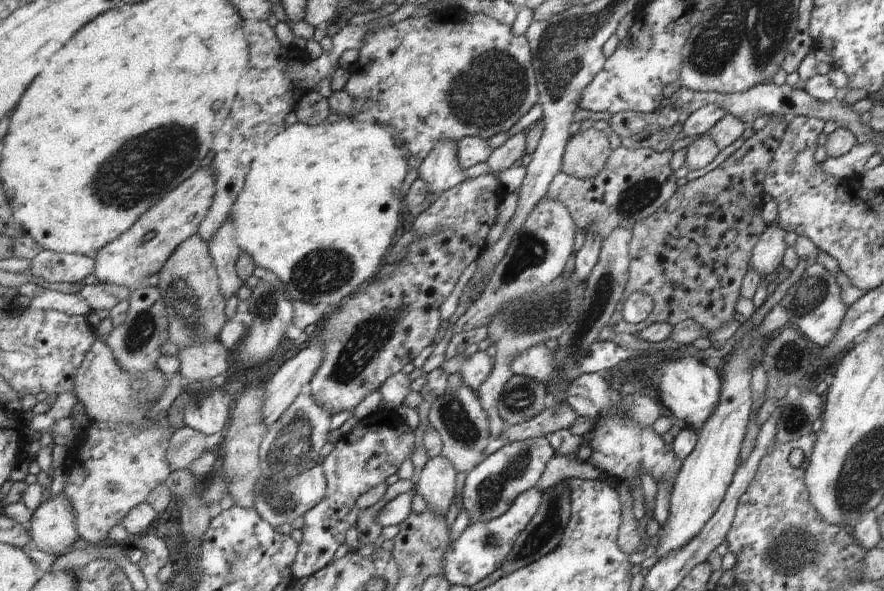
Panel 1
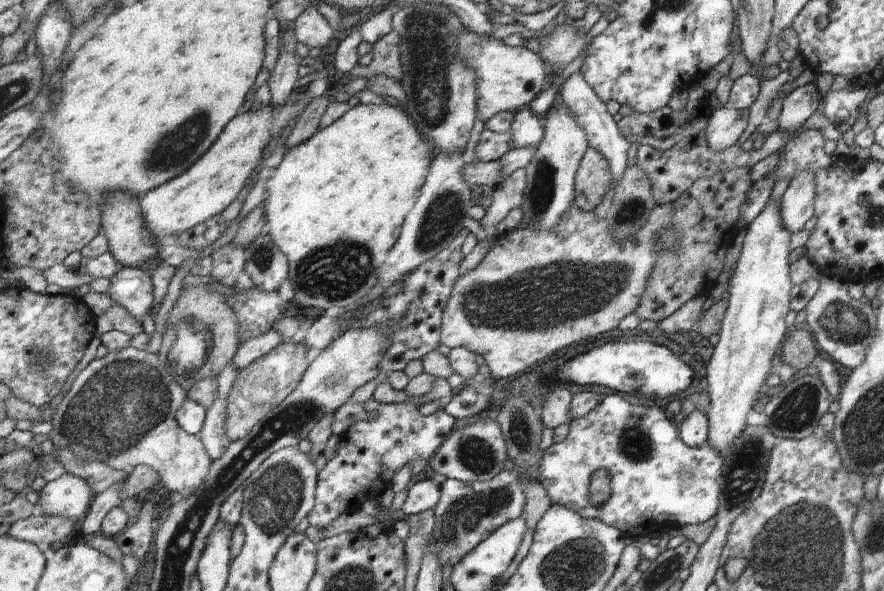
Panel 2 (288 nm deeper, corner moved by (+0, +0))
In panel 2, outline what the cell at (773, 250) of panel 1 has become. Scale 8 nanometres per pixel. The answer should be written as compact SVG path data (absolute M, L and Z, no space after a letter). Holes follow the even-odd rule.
M799 172L791 178L787 190L781 196L781 218L785 228L793 234L803 230L803 224L815 214L815 176L813 172Z

